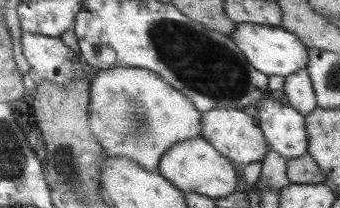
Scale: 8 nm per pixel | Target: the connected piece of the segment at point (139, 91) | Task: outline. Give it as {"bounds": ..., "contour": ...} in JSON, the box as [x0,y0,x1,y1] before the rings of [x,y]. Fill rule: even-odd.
{"bounds":[91,67,202,170],"contour":[[[137,67],[99,70],[91,83],[91,130],[108,156],[124,156],[158,170],[164,153],[175,143],[201,136],[202,112],[159,73]]]}

